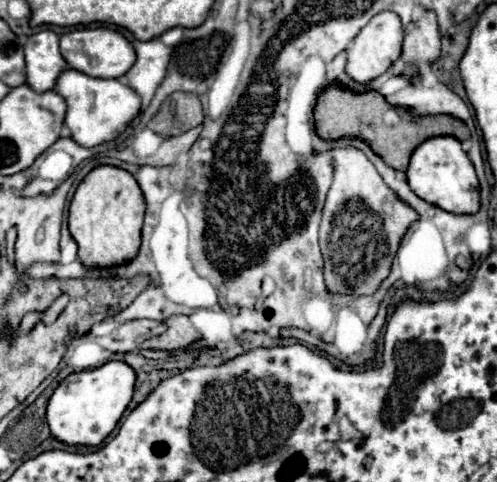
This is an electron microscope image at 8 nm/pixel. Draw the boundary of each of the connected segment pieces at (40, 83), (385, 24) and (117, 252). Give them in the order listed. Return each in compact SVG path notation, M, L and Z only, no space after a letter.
M46 29L30 35L26 45L26 83L36 91L44 93L56 87L60 73L68 67L60 53L60 37Z
M384 11L374 15L370 23L356 35L356 39L346 49L346 75L360 85L368 85L370 81L386 73L392 67L392 63L400 57L402 37L404 37L404 31L400 25L400 17L396 13Z
M100 165L78 185L70 203L68 227L78 243L78 257L84 267L114 267L138 255L144 221L144 196L136 179L118 167Z

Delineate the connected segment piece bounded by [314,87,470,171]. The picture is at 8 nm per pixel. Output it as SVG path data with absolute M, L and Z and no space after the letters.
M328 87L316 103L314 109L316 119L316 133L320 139L350 139L358 137L366 141L376 155L384 159L384 163L392 169L404 171L414 149L430 137L450 135L460 141L470 139L468 127L450 115L434 115L434 117L418 117L404 107L392 107L380 93L366 91L366 93L352 93L340 87Z

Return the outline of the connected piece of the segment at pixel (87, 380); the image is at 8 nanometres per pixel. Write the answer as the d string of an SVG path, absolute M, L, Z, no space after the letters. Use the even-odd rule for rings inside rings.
M110 361L98 369L88 369L68 375L52 393L46 407L46 421L50 435L66 445L100 445L116 427L122 413L126 411L134 393L136 373L122 361Z

